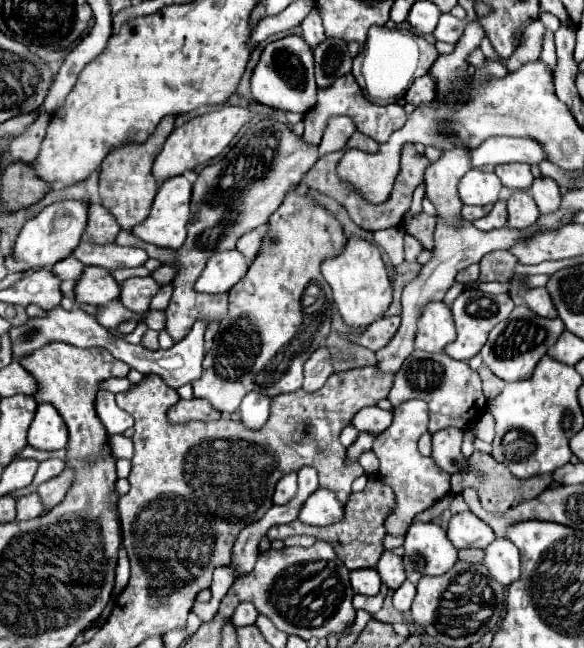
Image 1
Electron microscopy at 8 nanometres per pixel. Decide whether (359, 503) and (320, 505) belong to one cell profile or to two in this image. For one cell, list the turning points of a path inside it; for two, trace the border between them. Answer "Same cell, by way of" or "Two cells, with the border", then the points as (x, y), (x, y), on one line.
Two cells, with the border (297, 519), (301, 520), (304, 524), (309, 524), (310, 526), (331, 526), (332, 524), (339, 522), (343, 518), (343, 513), (345, 513), (346, 506)

